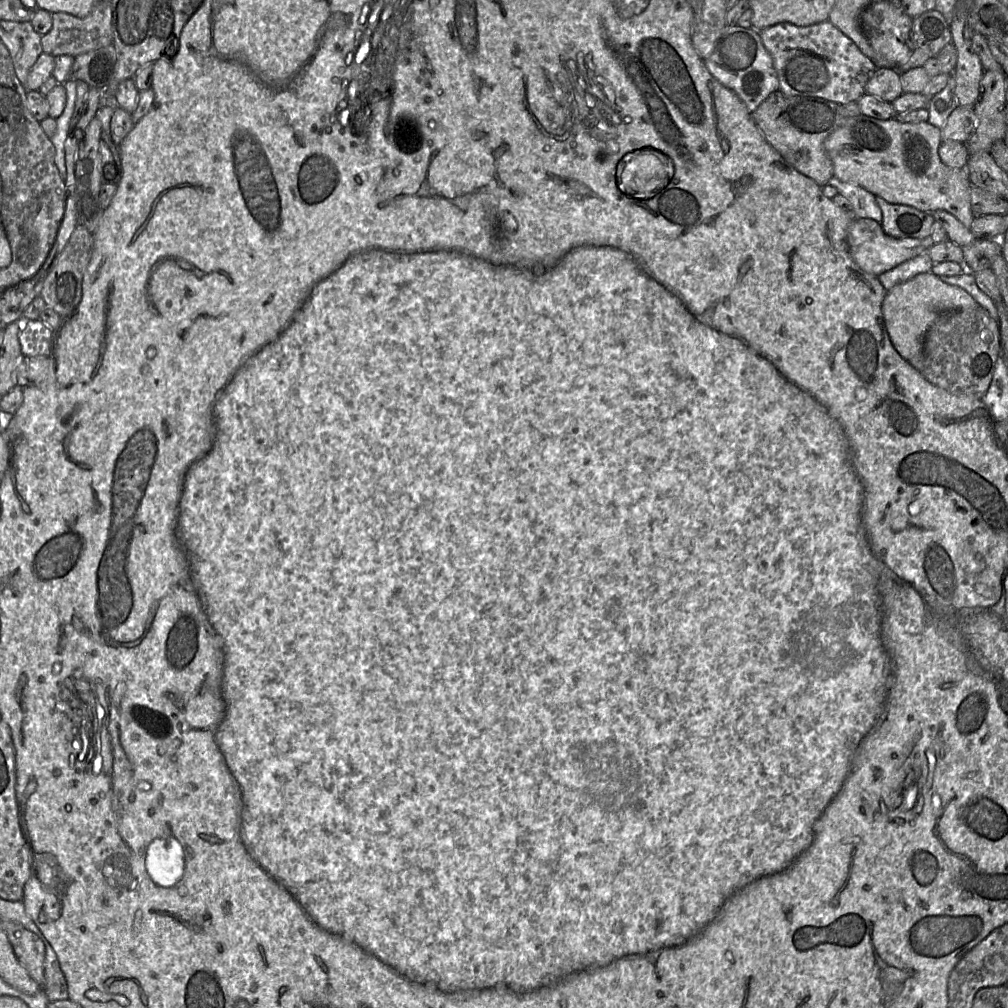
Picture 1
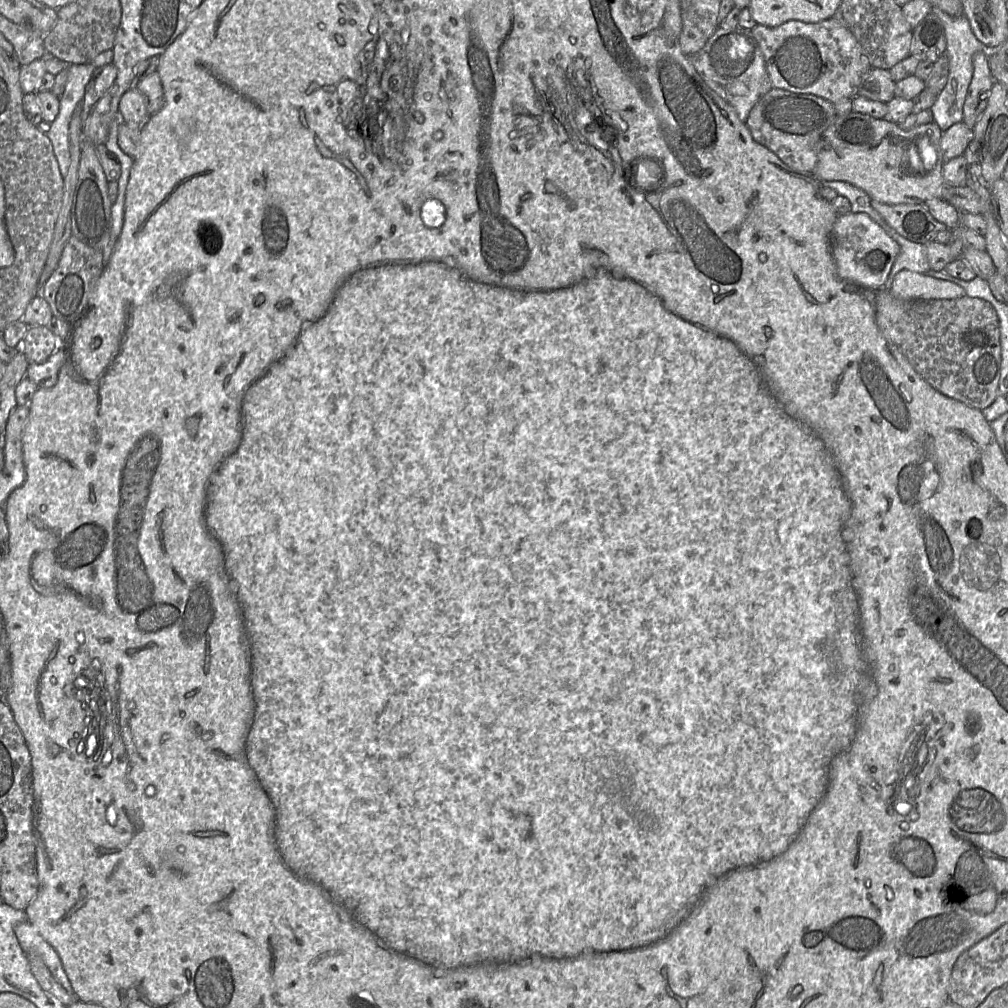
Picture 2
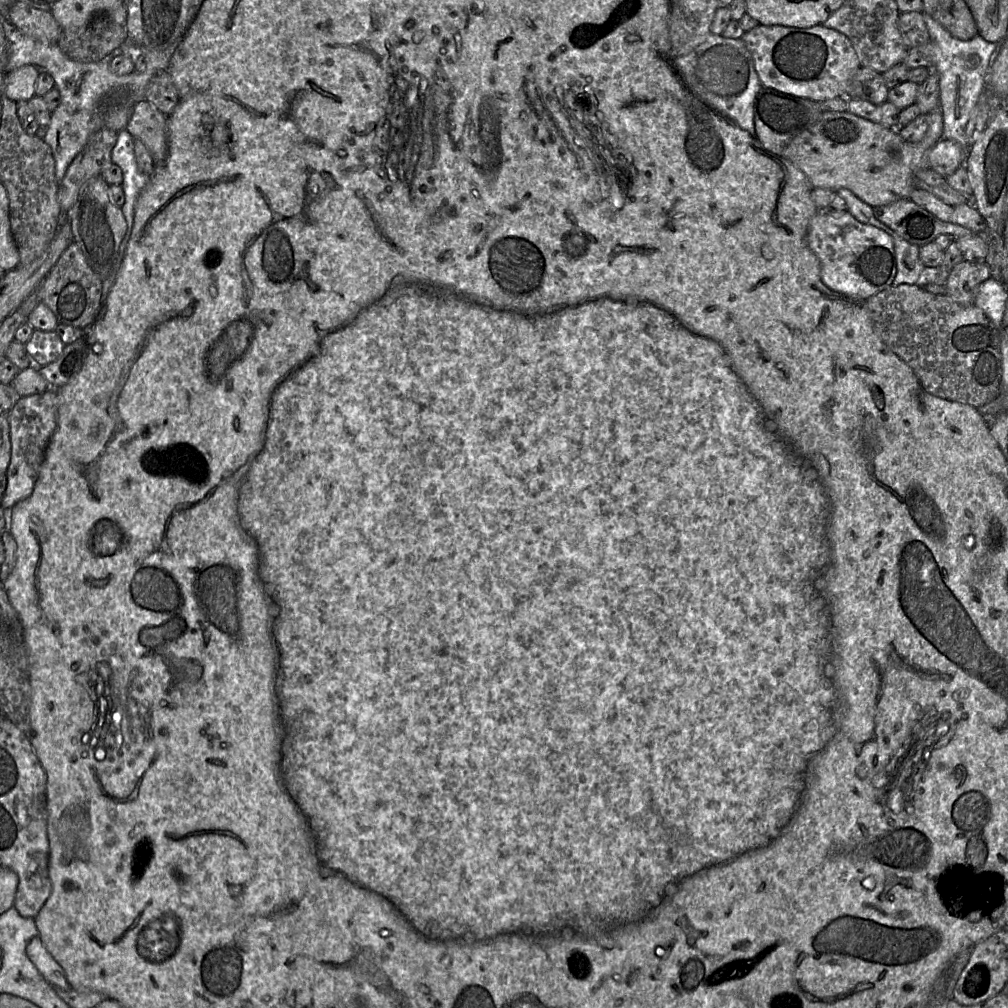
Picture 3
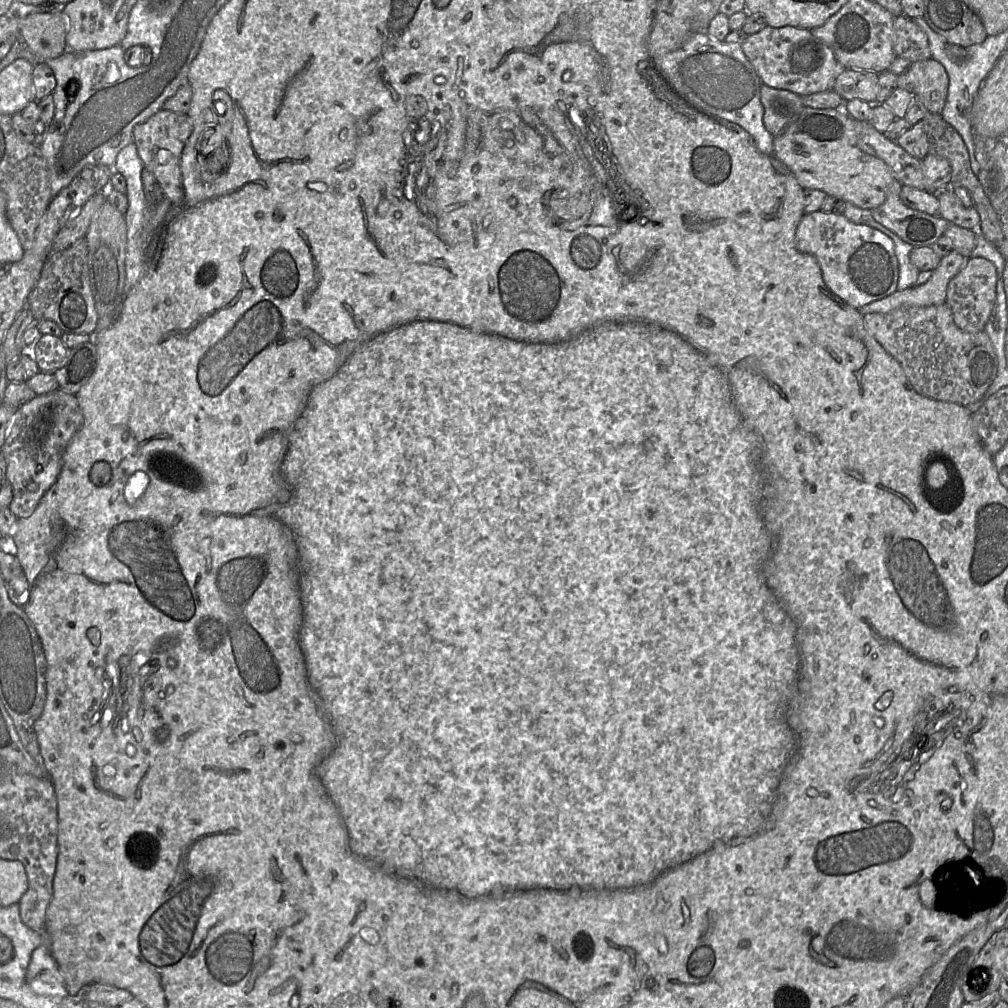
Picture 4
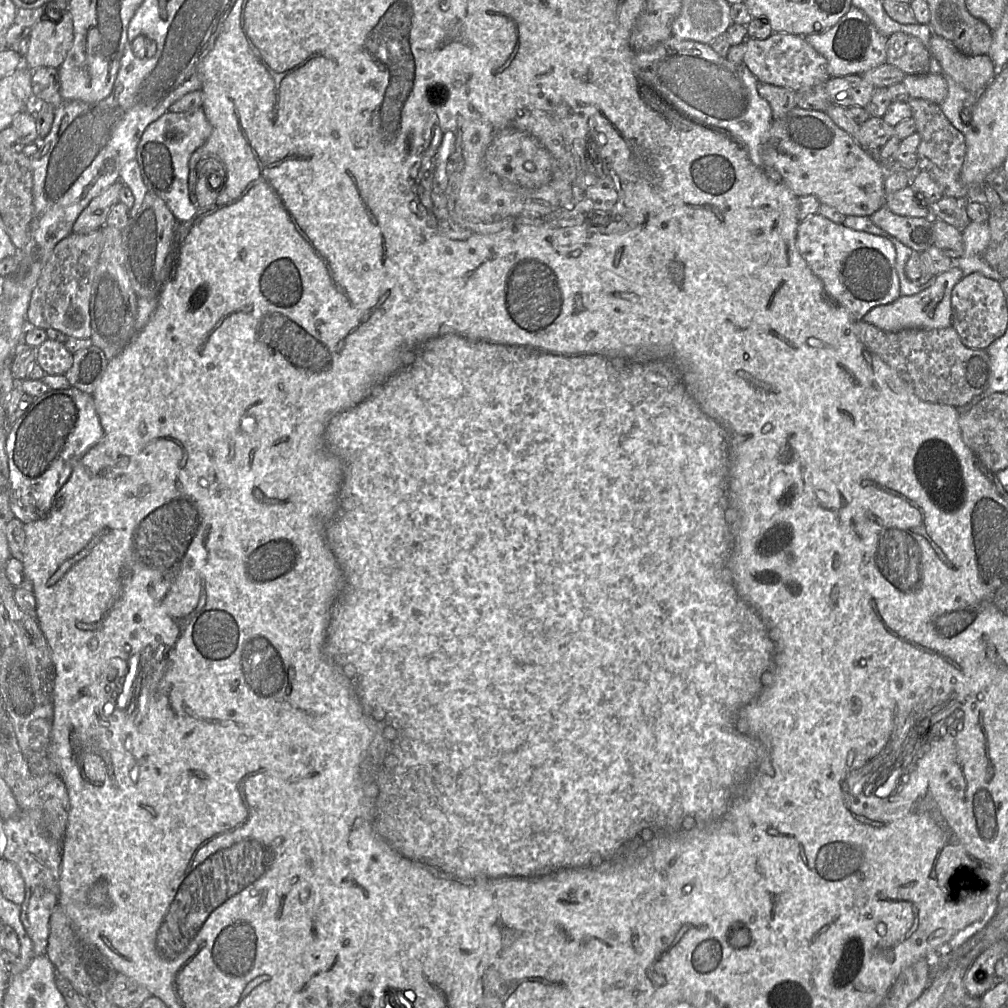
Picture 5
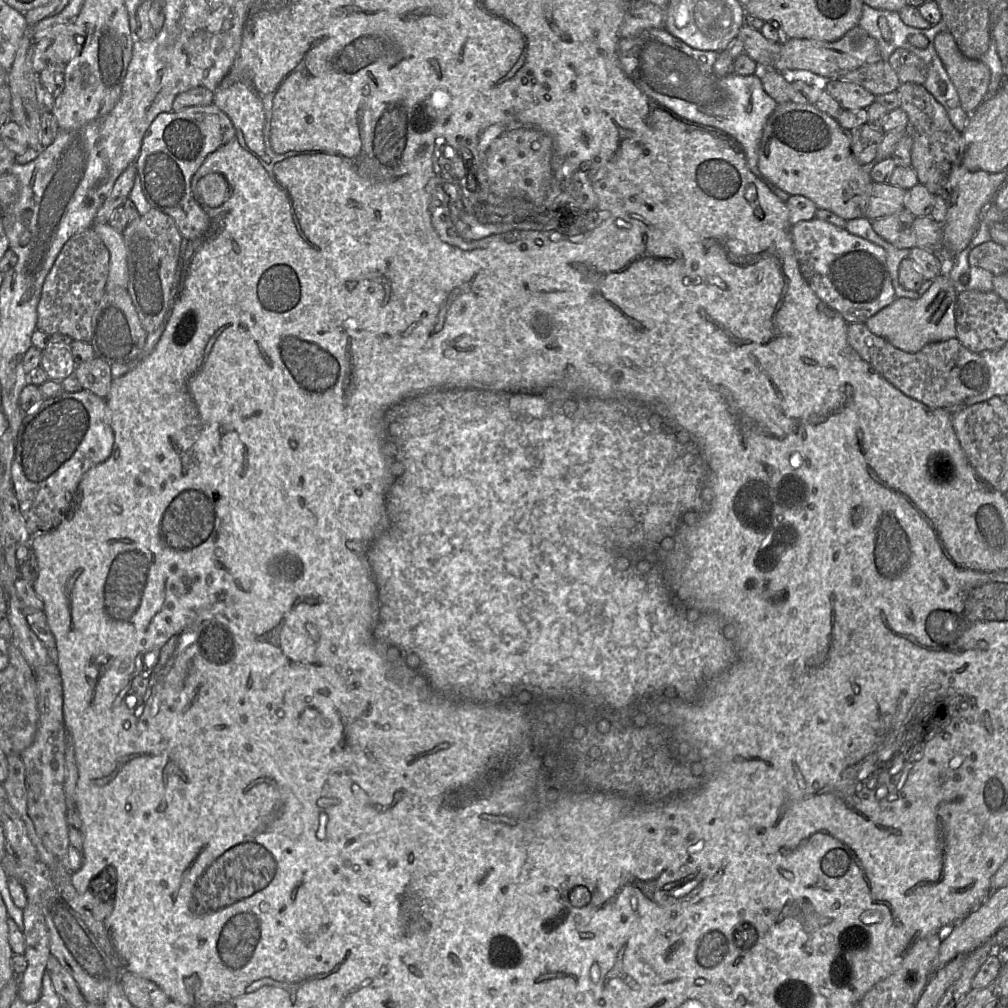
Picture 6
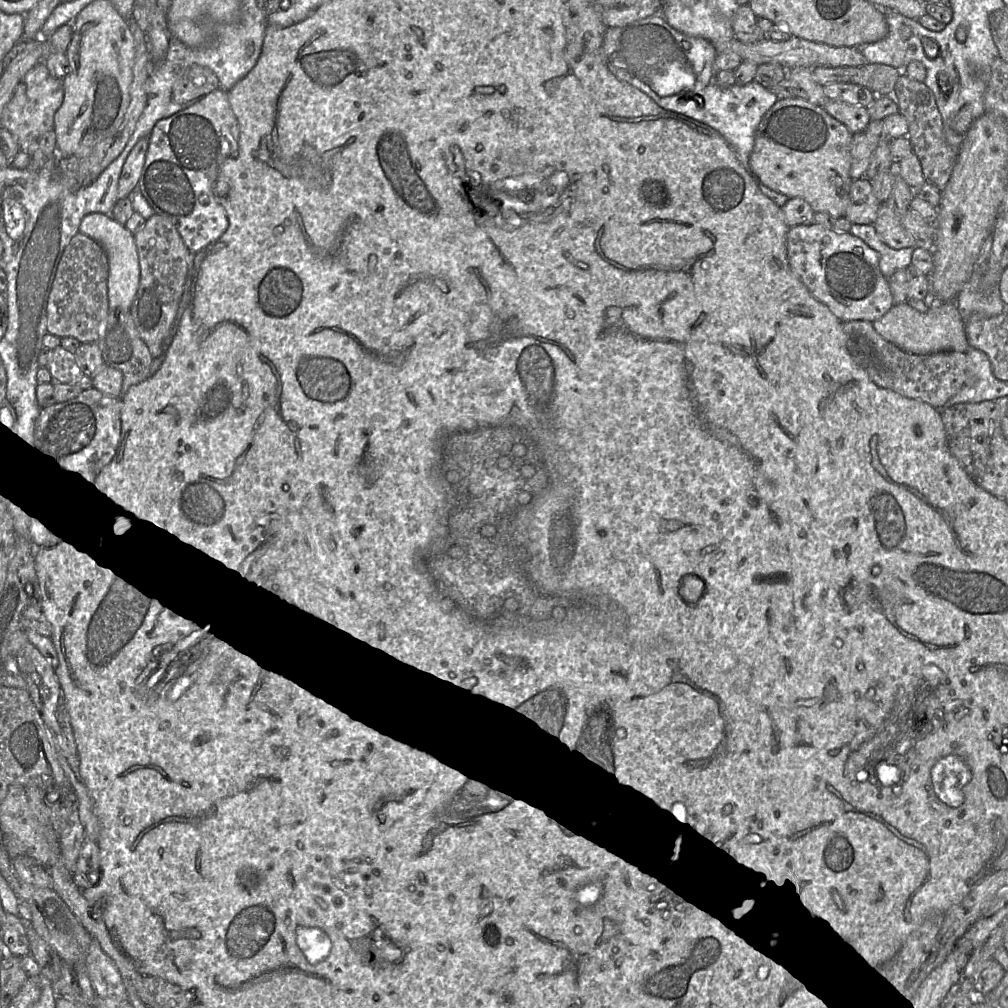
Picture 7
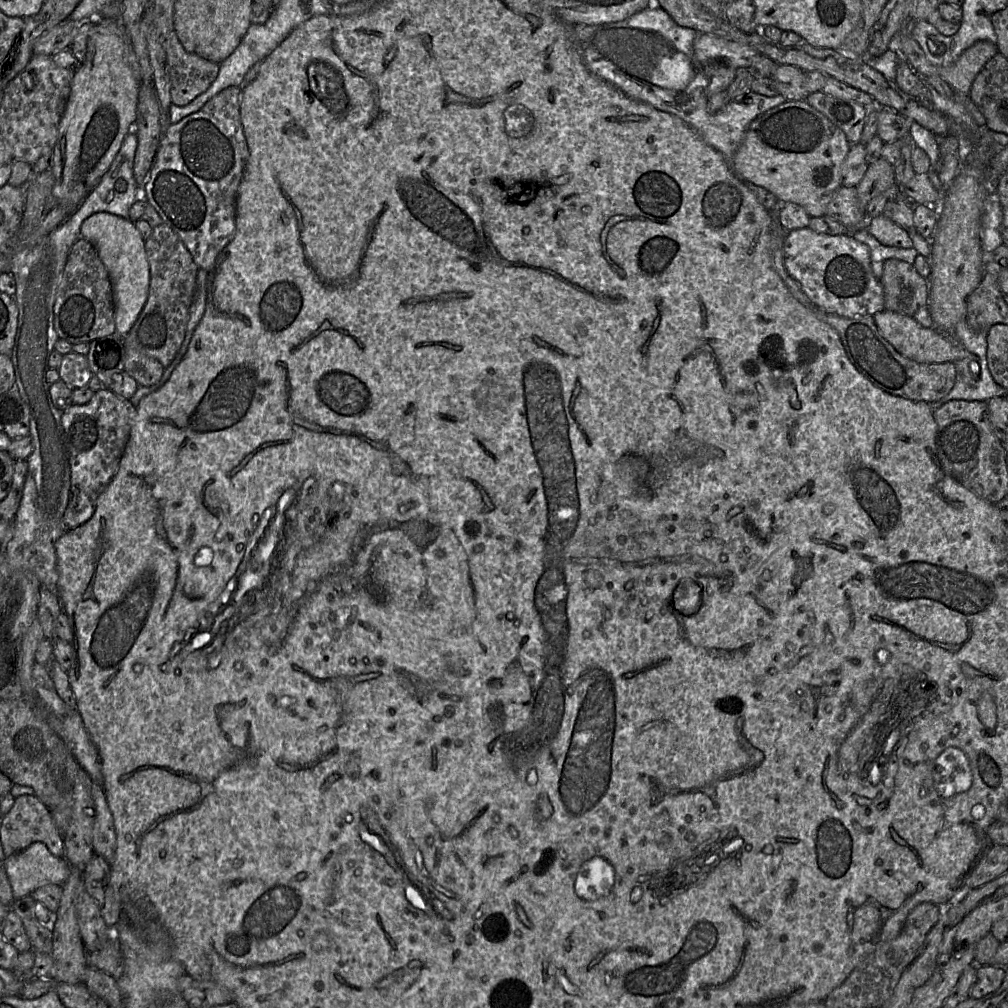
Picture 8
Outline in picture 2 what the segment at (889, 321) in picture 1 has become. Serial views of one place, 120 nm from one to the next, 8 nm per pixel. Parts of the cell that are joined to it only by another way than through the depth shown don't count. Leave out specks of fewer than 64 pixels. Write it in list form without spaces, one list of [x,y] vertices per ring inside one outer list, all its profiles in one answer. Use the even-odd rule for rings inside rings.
[[[908,270],[900,271],[895,276],[889,291],[895,298],[905,301],[957,299],[966,296],[964,289],[957,284]]]

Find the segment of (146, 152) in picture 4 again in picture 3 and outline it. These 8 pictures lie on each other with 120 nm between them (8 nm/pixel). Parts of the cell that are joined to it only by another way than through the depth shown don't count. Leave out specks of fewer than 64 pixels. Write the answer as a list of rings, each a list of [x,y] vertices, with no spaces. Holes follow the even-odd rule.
[[[142,100],[135,105],[131,118],[126,126],[126,129],[133,138],[141,140],[147,147],[155,165],[162,164],[168,155],[167,117],[167,115],[158,110],[151,102]]]

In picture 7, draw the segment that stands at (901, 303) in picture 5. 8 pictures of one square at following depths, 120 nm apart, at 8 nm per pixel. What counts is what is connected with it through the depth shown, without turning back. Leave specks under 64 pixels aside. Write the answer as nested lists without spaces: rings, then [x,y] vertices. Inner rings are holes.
[[[955,301],[935,303],[925,313],[907,303],[893,305],[886,314],[872,322],[872,325],[882,338],[911,354],[928,355],[945,351],[966,353],[968,350],[964,321]]]

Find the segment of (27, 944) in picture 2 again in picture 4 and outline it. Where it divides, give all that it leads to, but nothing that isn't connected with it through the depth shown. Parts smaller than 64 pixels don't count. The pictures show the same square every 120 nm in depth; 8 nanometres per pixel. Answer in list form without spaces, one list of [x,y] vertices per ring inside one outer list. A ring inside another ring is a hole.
[[[42,944],[31,954],[26,982],[39,995],[61,997],[69,995],[60,968],[50,951]]]

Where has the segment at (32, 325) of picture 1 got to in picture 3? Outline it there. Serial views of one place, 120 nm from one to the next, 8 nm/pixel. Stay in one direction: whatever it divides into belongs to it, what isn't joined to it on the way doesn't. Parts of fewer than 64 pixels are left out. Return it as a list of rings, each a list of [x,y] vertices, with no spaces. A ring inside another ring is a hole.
[[[37,329],[33,331],[31,338],[25,344],[31,365],[37,369],[57,360],[64,346],[65,344],[55,331]]]

